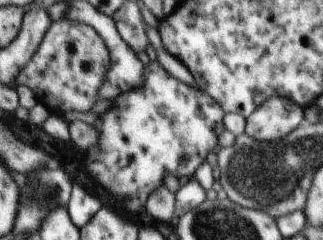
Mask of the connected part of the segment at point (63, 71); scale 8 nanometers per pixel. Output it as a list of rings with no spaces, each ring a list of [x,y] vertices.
[[[63,18],[51,23],[37,54],[22,68],[16,82],[28,86],[51,114],[63,118],[71,110],[92,112],[95,104],[99,104],[99,91],[111,63],[109,46],[91,25]]]

